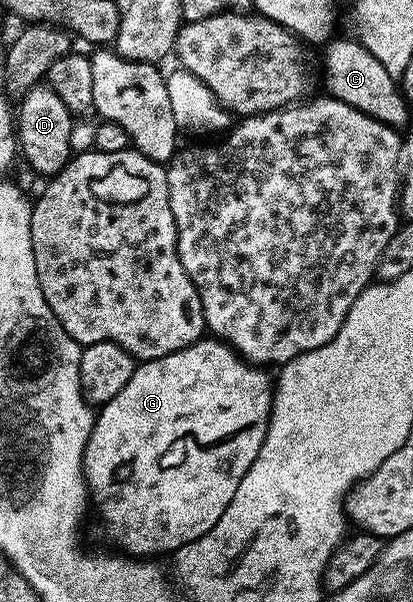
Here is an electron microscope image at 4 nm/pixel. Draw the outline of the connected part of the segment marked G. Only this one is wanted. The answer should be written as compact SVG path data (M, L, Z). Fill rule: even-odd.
M210 335L205 340L192 343L172 355L141 362L135 368L132 379L128 379L128 384L120 391L120 395L116 395L116 399L97 410L94 427L82 456L82 473L86 477L86 487L90 491L93 504L98 504L99 511L106 513L102 517L102 525L106 528L107 535L119 545L117 548L123 554L135 559L154 559L157 558L157 553L173 555L180 547L208 535L208 531L212 531L212 527L220 523L220 515L224 515L228 503L232 503L232 495L236 495L240 479L244 479L244 475L248 475L248 467L256 463L256 455L260 455L260 447L264 447L264 435L268 435L275 382L266 373L269 372L265 368L250 364L243 357L239 357L231 345Z

